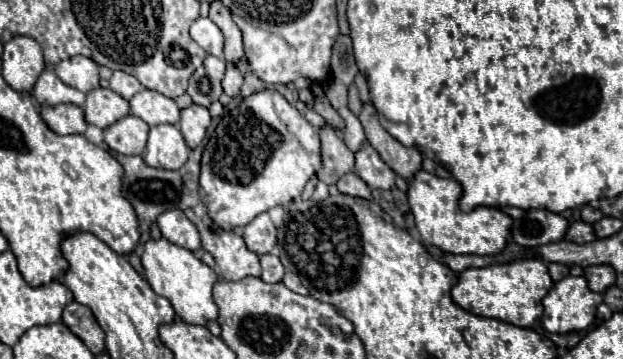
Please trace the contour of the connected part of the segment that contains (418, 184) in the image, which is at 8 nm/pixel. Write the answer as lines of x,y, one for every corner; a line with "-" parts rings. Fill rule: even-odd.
425,170
415,174
415,180
409,182
409,206
415,216
415,226
421,234
423,244
433,244
451,254
499,254
511,240
513,218
501,212
499,208
475,208
465,214
459,208
459,198
463,188
453,178
437,178

